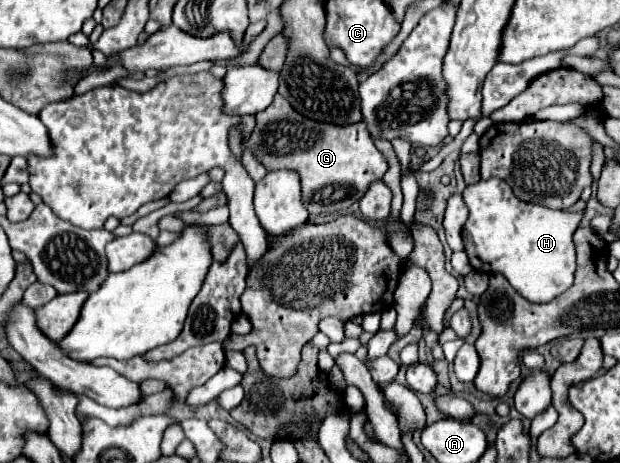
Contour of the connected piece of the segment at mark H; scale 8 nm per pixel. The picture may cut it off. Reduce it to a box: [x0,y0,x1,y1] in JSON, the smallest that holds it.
[462,179,584,303]

